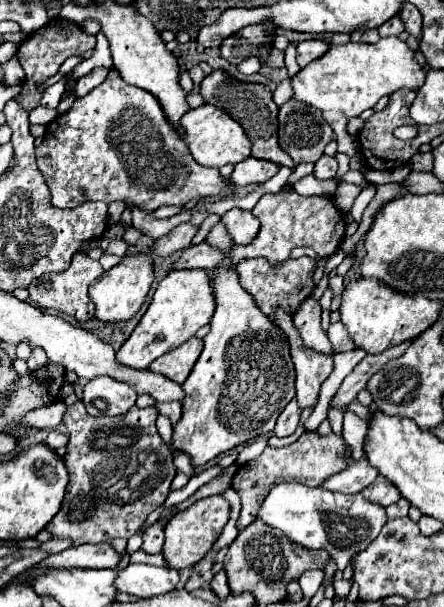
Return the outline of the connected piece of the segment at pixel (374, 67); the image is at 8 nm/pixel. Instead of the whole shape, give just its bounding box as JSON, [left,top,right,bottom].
[292,38,426,158]

